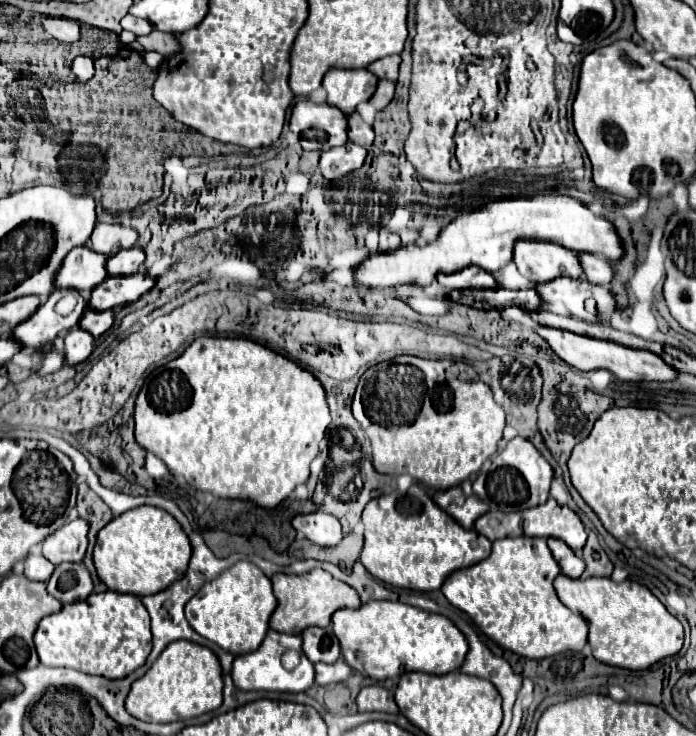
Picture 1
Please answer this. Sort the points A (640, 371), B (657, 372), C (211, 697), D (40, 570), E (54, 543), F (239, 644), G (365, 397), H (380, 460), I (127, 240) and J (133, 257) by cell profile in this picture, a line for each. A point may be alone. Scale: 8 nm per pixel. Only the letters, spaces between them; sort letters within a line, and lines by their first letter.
A B
C
D
E
F
G H
I
J

